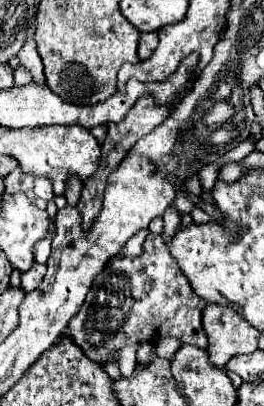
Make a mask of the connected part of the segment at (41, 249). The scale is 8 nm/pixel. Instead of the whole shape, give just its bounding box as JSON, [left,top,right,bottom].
[35,224,53,264]

